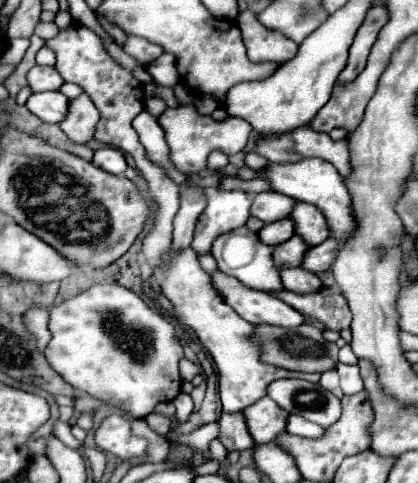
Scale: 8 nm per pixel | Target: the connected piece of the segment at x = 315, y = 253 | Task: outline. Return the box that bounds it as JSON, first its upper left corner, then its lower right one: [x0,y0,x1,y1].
[301,239,337,273]

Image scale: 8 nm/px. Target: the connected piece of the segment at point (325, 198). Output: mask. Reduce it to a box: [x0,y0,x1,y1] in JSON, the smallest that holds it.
[265,158,357,245]

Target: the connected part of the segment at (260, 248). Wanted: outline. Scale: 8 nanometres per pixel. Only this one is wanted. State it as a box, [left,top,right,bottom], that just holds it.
[211,227,283,291]

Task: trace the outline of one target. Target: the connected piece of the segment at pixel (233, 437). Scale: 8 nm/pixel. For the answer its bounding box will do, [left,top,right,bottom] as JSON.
[219,411,253,451]

